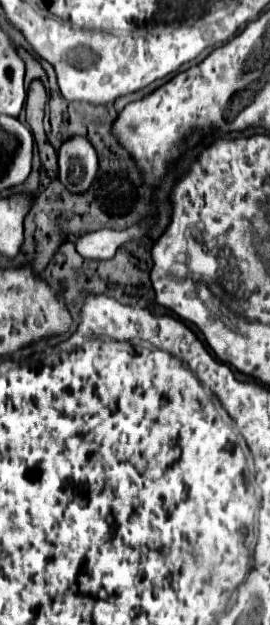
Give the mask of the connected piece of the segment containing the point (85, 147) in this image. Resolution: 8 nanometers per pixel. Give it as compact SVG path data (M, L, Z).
M82 135L66 139L58 149L58 167L60 181L66 185L68 191L86 191L98 171L98 157L90 139Z

